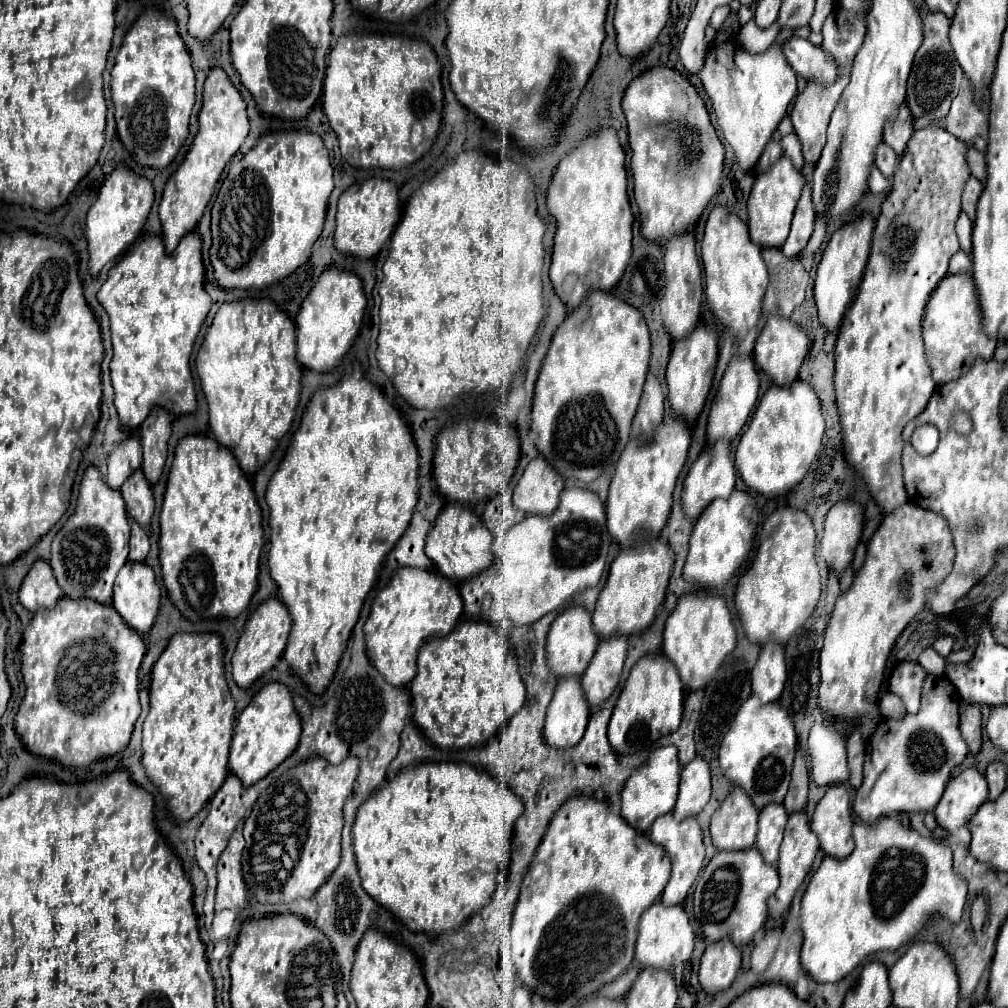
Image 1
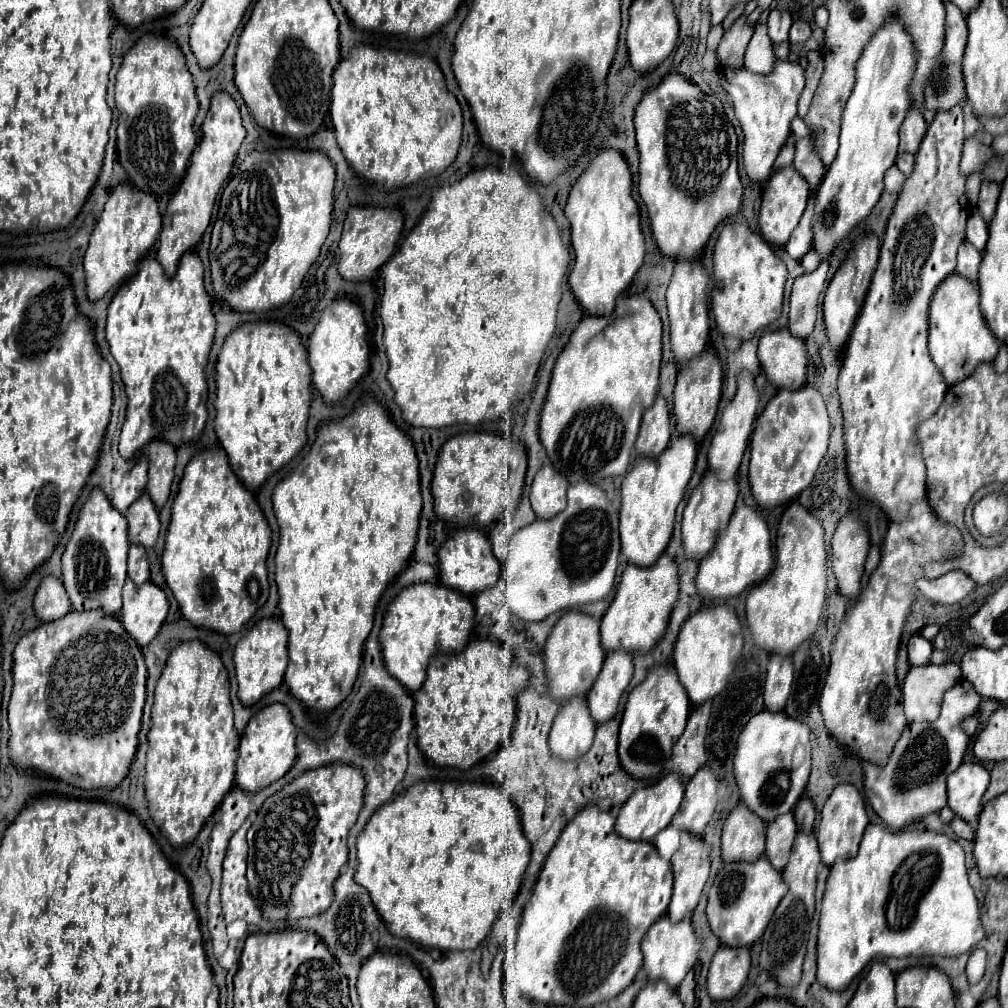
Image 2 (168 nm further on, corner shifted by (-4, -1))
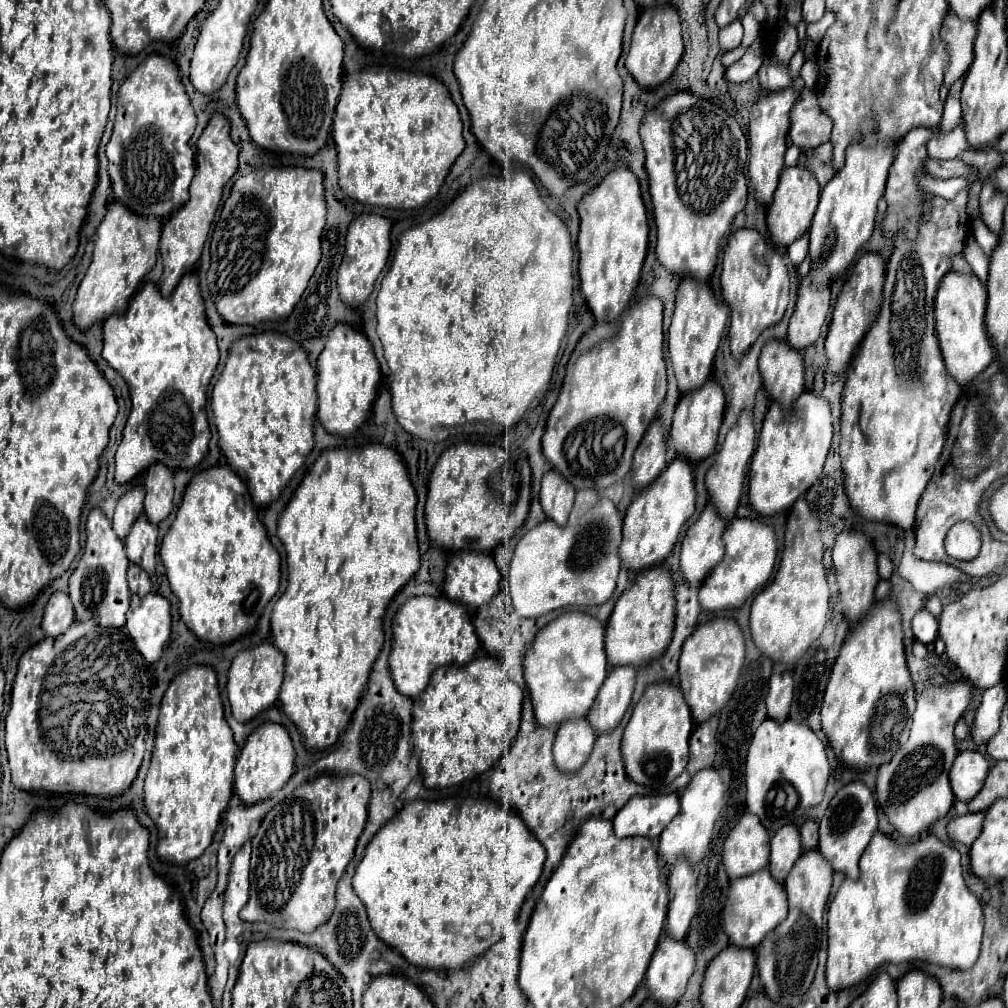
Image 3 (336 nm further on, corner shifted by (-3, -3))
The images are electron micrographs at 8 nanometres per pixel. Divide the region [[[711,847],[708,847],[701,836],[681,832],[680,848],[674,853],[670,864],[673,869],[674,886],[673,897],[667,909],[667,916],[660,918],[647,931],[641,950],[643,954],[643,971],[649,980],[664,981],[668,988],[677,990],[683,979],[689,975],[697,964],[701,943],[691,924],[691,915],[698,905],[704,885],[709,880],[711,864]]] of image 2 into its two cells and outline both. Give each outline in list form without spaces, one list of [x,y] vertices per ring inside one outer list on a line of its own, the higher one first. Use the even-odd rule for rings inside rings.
[[[681,832],[680,848],[674,853],[670,864],[673,869],[674,886],[673,897],[667,909],[669,921],[678,923],[683,919],[691,918],[694,908],[698,905],[704,885],[709,880],[711,864],[711,847],[708,847],[701,836],[692,835],[692,833]]]
[[[665,916],[647,931],[647,936],[641,944],[641,950],[643,971],[649,980],[664,981],[668,984],[668,988],[676,991],[683,979],[693,970],[697,964],[701,943],[699,943],[690,920],[691,918],[687,918],[676,923],[669,921],[668,916]]]

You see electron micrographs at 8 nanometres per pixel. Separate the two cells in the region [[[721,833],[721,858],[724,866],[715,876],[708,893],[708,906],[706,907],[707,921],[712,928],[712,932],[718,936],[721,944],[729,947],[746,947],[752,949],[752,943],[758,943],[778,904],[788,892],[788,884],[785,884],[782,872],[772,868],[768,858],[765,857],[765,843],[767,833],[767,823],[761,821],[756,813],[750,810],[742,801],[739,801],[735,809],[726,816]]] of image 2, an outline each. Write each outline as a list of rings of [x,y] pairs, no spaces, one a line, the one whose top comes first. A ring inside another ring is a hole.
[[[742,801],[726,816],[721,833],[724,864],[754,863],[765,855],[767,823]]]
[[[765,855],[754,863],[744,861],[724,864],[708,893],[706,907],[707,921],[712,932],[718,936],[721,944],[729,947],[746,947],[752,949],[752,943],[758,943],[778,904],[788,892],[782,872],[772,868]]]

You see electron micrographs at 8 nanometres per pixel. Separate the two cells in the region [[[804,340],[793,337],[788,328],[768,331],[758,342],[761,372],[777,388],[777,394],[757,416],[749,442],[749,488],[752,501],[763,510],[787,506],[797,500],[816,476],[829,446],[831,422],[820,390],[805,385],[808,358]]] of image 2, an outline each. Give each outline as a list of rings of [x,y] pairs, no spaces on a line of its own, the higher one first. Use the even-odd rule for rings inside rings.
[[[788,328],[764,332],[757,349],[761,372],[777,390],[798,391],[806,383],[806,349],[804,340],[793,337]]]
[[[804,385],[798,391],[777,390],[757,416],[749,442],[749,488],[752,501],[763,510],[797,500],[816,476],[829,446],[831,422],[820,390]]]

